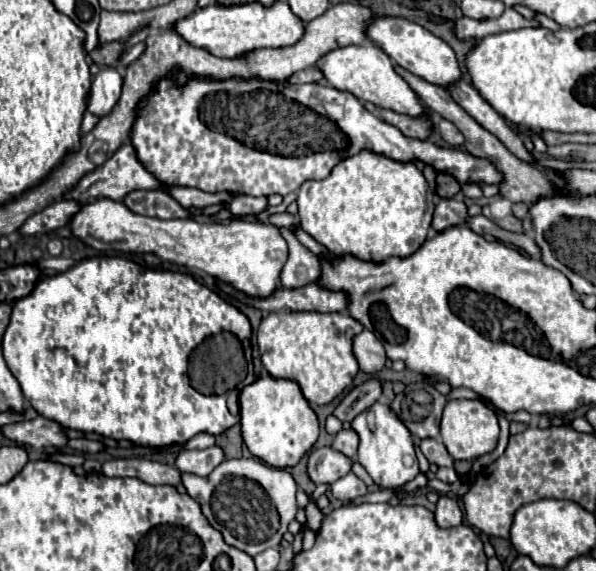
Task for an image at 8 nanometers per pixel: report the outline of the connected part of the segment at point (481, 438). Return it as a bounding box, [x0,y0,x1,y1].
[441,399,499,459]

